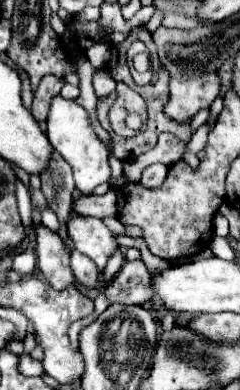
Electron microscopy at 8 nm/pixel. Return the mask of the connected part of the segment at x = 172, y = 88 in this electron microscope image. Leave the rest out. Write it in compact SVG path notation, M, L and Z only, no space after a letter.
M217 73L199 77L175 77L169 81L169 103L165 105L165 113L177 123L187 123L197 115L199 109L209 109L217 95Z

